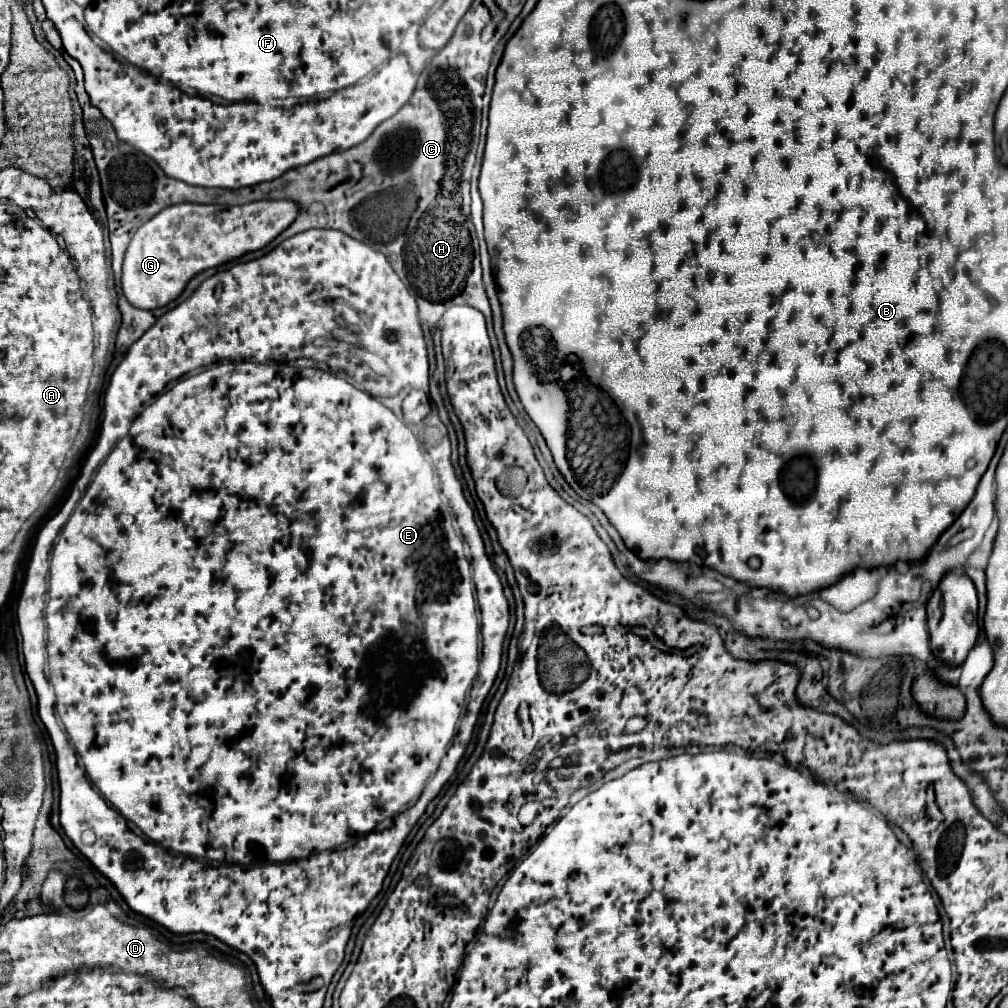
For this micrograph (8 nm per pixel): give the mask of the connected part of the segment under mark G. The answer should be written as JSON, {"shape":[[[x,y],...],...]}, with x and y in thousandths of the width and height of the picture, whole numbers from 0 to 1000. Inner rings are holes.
{"shape":[[[278,197],[278,199],[250,199],[246,203],[196,203],[196,201],[177,201],[161,207],[155,211],[149,219],[145,219],[131,235],[125,253],[123,253],[123,263],[121,263],[121,291],[127,297],[129,303],[137,307],[155,307],[163,305],[169,299],[173,299],[185,281],[198,269],[204,269],[208,265],[216,265],[224,259],[230,259],[246,249],[260,247],[264,241],[274,237],[282,227],[286,227],[296,215],[298,207],[292,199],[288,197]]]}

